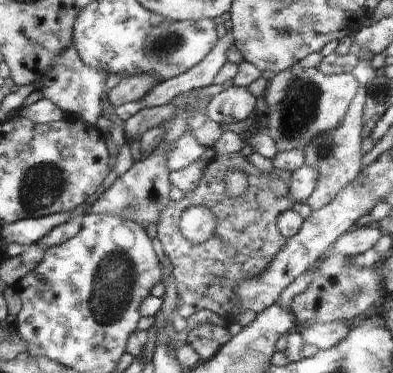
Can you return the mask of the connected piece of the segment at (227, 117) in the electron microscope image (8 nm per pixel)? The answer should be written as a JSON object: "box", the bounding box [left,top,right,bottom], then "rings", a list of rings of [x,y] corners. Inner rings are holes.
{"box":[205,86,256,125],"rings":[[[231,86],[213,96],[207,104],[205,114],[219,125],[243,122],[256,114],[256,97],[247,87]]]}

